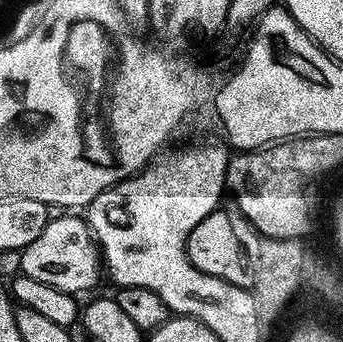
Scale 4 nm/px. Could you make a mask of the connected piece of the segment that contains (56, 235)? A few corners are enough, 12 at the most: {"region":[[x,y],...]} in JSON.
{"region":[[57,214],[21,249],[20,271],[70,294],[103,276],[89,225]]}

